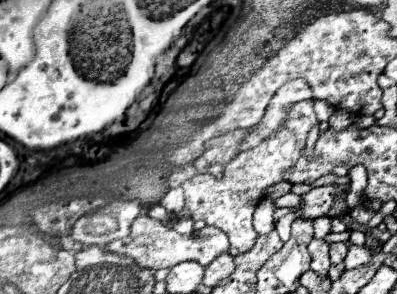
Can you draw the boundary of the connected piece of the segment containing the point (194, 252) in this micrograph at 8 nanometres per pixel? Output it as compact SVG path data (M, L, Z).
M138 215L132 223L132 233L124 239L112 241L106 245L108 251L122 253L128 257L134 257L140 267L152 267L152 269L162 269L162 267L174 267L182 261L198 261L202 265L212 263L218 255L228 253L228 237L224 231L216 227L204 227L198 231L192 231L190 235L180 235L172 227L162 225L162 221L156 221L148 215Z

